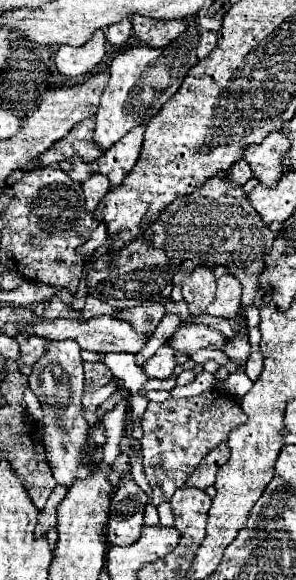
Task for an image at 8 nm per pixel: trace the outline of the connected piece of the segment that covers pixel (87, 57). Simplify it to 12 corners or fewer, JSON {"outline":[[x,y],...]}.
{"outline":[[104,30],[78,48],[60,46],[56,68],[68,78],[82,76],[102,62]]}

